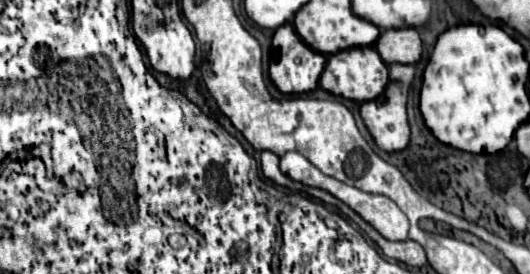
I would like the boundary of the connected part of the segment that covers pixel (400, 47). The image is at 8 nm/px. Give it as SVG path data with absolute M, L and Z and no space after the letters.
M416 28L384 30L376 50L386 64L416 64L422 58L422 40Z

